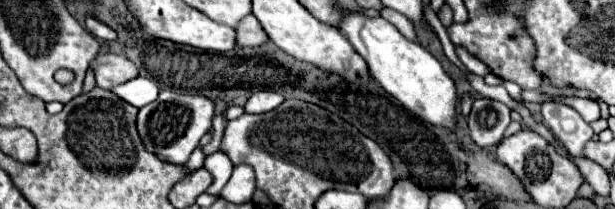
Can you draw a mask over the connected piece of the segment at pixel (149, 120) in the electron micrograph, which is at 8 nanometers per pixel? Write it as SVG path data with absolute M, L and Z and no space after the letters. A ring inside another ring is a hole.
M161 90L157 100L143 106L137 114L137 132L147 152L155 154L163 162L171 162L183 166L191 152L197 148L203 134L211 130L213 118L213 102L205 96L187 96L175 94L171 90Z

